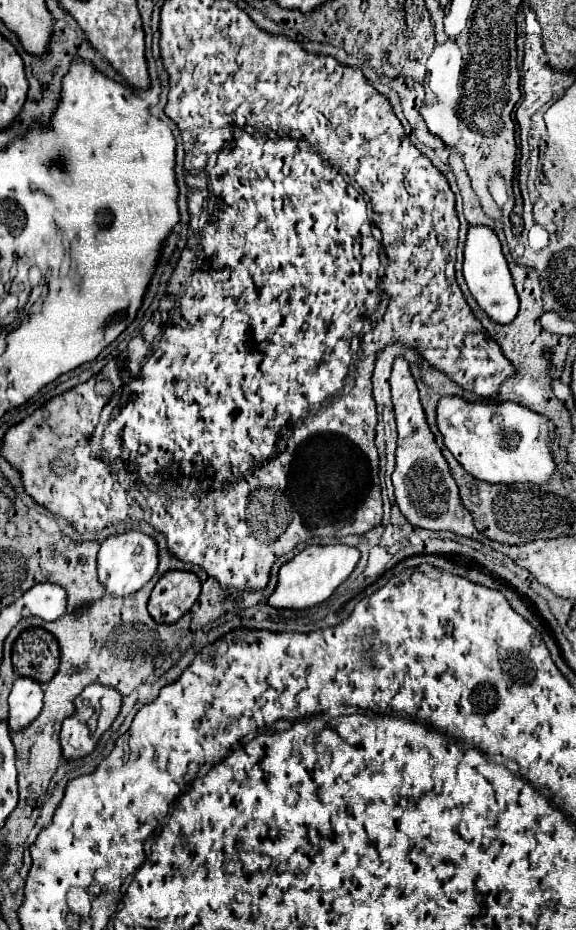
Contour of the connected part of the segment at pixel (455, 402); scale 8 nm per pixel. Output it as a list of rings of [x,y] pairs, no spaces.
[[[446,397],[438,403],[438,429],[456,461],[480,481],[546,483],[556,473],[550,447],[556,439],[554,423],[518,403],[468,403],[460,397]]]

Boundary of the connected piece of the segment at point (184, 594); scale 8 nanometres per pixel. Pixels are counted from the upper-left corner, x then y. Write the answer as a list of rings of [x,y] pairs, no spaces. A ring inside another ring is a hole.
[[[168,571],[156,583],[148,611],[156,619],[156,623],[176,623],[190,607],[196,603],[200,595],[200,579],[190,571]]]

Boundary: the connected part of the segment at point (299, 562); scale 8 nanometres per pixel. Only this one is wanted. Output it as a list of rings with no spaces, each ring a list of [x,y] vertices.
[[[310,545],[300,551],[292,561],[282,565],[276,591],[268,597],[268,603],[276,609],[310,609],[328,599],[340,583],[348,579],[360,559],[360,551],[348,545]]]

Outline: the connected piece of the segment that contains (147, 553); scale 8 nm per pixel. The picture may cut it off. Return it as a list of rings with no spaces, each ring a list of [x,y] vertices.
[[[128,531],[124,535],[108,537],[102,541],[98,551],[98,583],[104,587],[106,595],[126,597],[140,591],[156,573],[158,567],[158,547],[154,539],[140,531]]]

